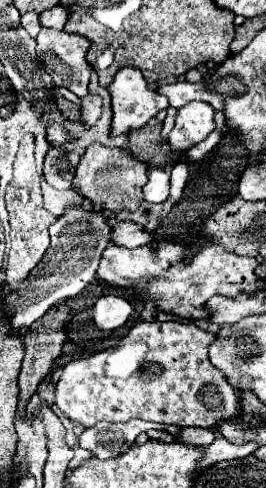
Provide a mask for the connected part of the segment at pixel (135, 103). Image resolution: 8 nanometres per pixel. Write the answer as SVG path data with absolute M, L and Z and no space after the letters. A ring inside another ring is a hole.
M124 67L108 87L112 95L112 135L144 127L168 101L152 91L136 67Z

